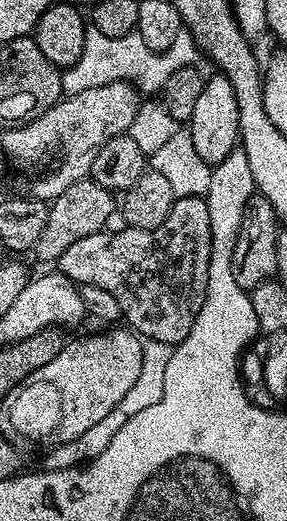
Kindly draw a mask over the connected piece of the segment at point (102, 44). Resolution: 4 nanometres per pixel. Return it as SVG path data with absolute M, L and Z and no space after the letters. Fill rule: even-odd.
M88 24L85 29L83 54L79 62L66 69L61 75L61 90L66 95L78 94L107 83L128 81L145 95L157 95L164 89L174 71L185 66L200 66L203 54L191 33L182 31L171 47L162 51L150 49L139 34L134 31L126 36L104 35L97 27Z

